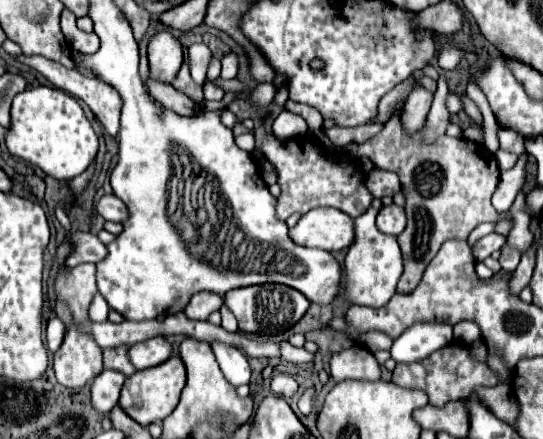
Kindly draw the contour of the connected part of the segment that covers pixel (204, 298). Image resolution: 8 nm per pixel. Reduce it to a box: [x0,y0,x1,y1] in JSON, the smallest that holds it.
[184,292,222,320]

